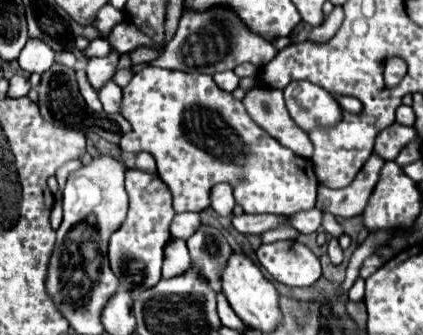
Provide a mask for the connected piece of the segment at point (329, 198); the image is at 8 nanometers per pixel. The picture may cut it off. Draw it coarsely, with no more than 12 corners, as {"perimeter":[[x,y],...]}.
{"perimeter":[[371,156],[341,188],[319,186],[317,208],[335,218],[363,212],[383,160]]}

